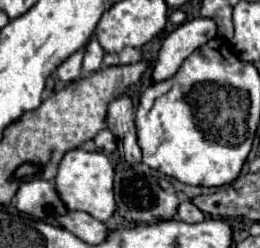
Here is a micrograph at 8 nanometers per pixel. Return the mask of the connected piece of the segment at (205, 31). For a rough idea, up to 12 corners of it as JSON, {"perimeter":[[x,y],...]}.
{"perimeter":[[212,19],[184,21],[164,39],[152,81],[216,39]]}

